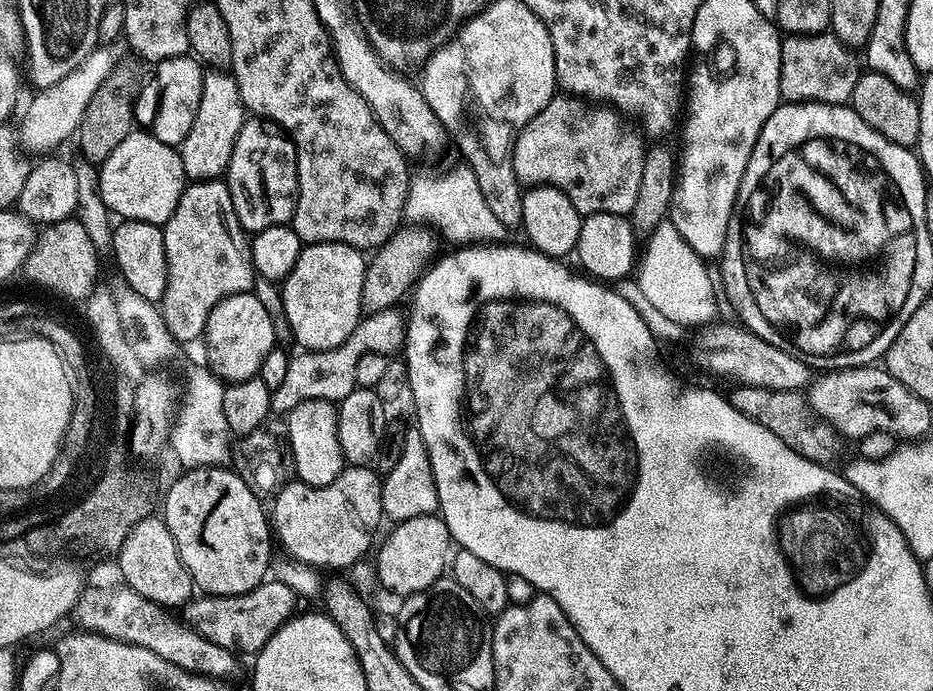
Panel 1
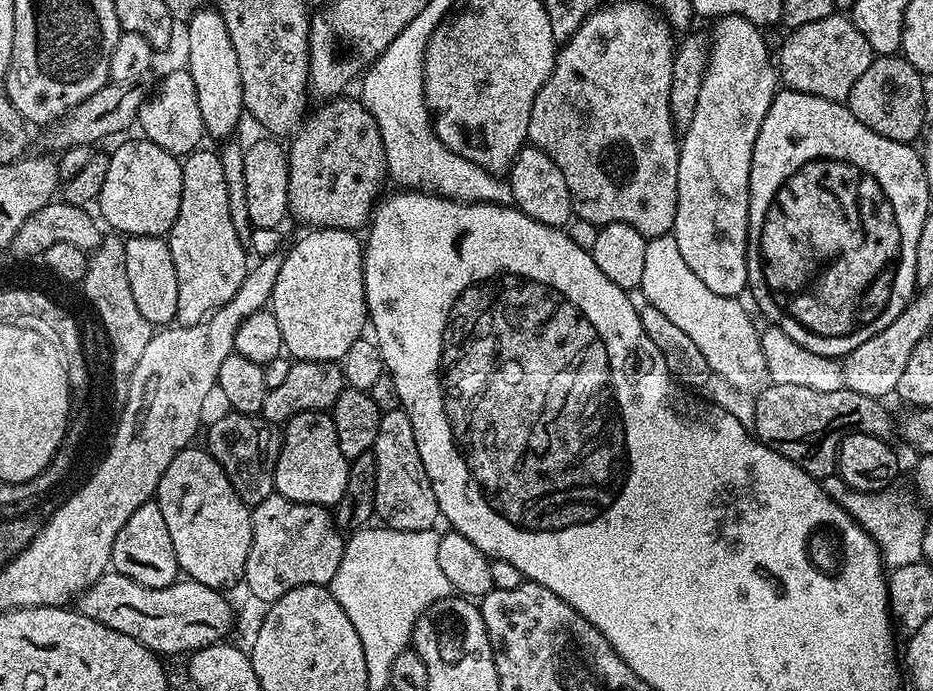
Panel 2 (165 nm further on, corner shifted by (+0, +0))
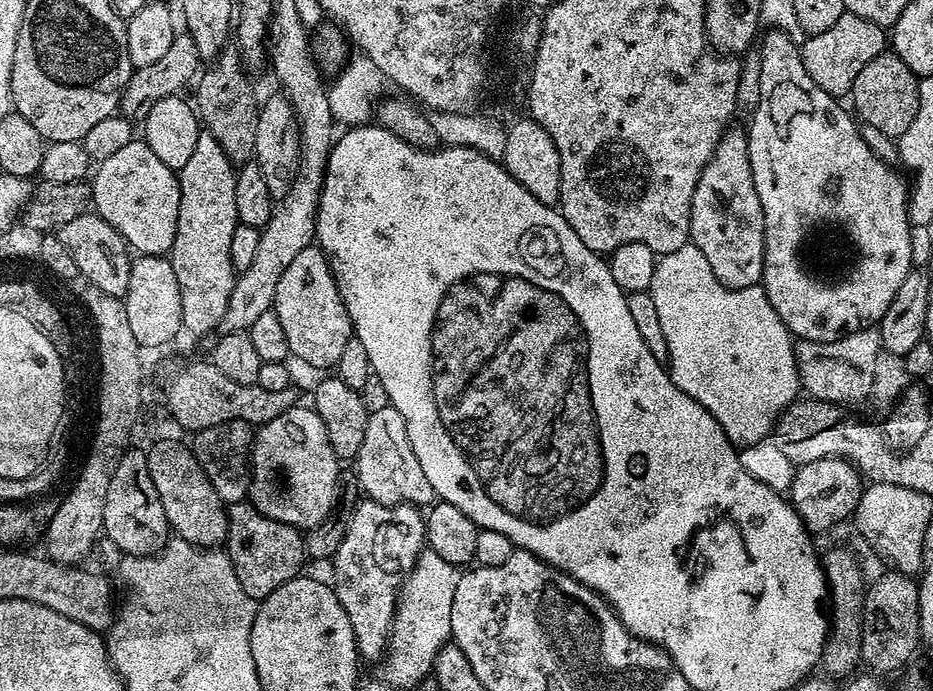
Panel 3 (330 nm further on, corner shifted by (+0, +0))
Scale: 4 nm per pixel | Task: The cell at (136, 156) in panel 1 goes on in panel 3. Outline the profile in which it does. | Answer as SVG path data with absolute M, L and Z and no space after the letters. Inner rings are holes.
M133 138L128 145L99 161L100 168L91 177L91 207L121 235L133 253L142 256L168 256L174 246L174 234L178 226L178 202L180 201L180 181L177 173L166 162L154 155L154 150L143 139Z

